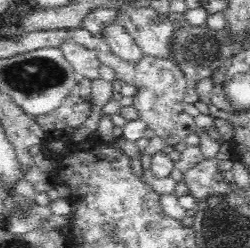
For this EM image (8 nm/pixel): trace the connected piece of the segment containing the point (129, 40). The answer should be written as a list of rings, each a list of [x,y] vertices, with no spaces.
[[[118,19],[102,29],[102,38],[122,61],[136,63],[145,55]]]

